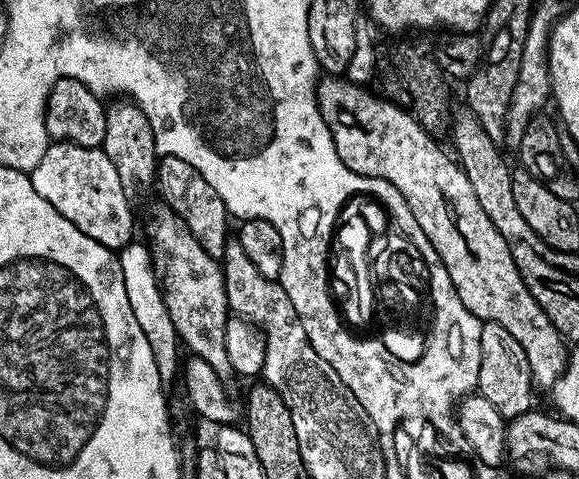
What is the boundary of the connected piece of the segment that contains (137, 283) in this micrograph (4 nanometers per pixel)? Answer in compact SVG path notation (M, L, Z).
M131 242L117 253L120 274L124 274L124 291L128 293L128 306L132 306L132 315L135 316L140 330L144 330L144 338L148 338L148 346L152 346L156 370L160 370L160 382L164 386L170 386L170 383L180 376L178 331L162 297L162 285L158 283L158 273L154 270L154 257L150 255L150 249L145 243L138 243Z

